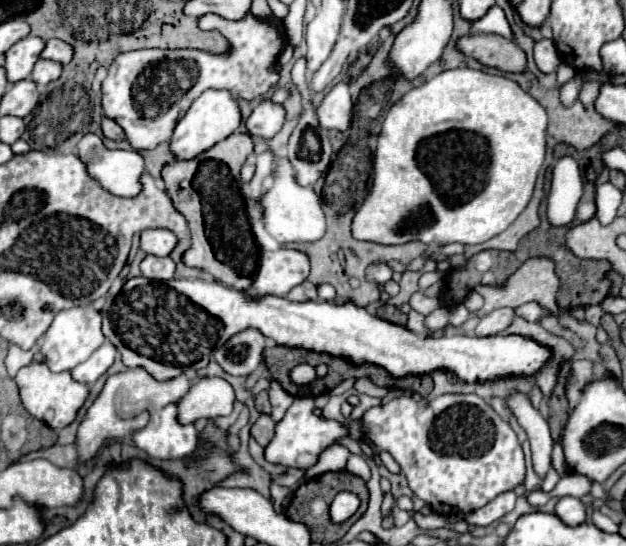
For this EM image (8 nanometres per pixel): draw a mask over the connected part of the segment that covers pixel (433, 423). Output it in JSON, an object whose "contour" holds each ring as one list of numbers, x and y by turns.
{"contour":[[445,394,429,404,419,404,411,396,393,398,391,402,365,412,363,430,377,450,387,450,397,460,401,472,407,476,409,488,437,514,469,514,489,504,497,494,513,490,525,478,525,460,517,434,509,422,477,394]]}

